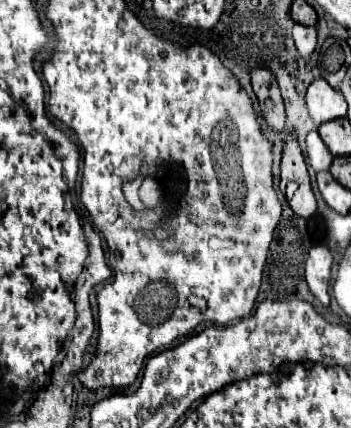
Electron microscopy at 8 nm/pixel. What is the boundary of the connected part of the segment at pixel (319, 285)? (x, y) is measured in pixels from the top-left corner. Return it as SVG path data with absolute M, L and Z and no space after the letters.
M312 246L306 260L306 282L312 294L324 304L330 304L328 296L328 282L330 282L330 268L332 268L332 254L328 246Z

